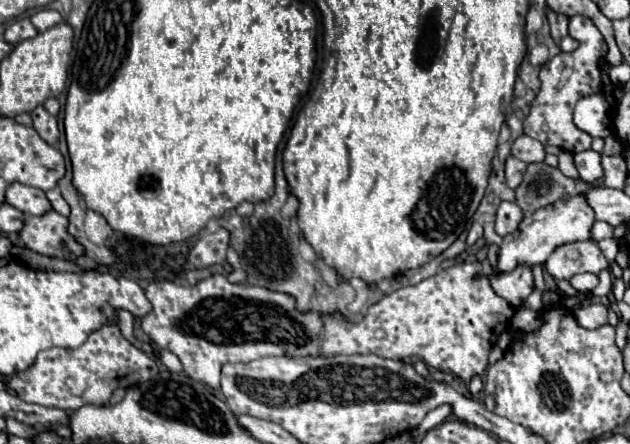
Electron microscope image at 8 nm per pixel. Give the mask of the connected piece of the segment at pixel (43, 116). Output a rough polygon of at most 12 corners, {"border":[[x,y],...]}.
{"border":[[44,107],[32,111],[38,135],[56,145],[58,121]]}

